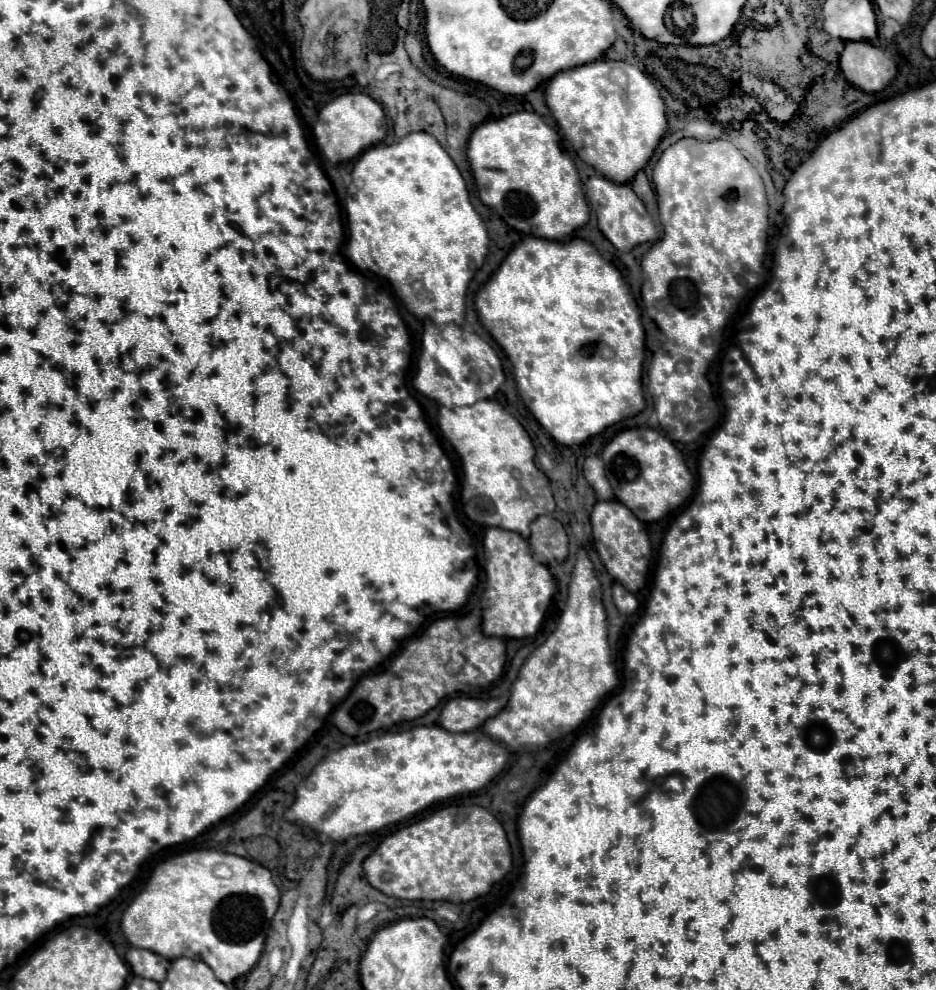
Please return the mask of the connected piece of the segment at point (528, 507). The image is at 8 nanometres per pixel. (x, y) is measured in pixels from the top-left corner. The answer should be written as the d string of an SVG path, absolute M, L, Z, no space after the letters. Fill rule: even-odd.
M480 399L462 407L440 407L438 425L462 457L464 489L460 501L464 513L474 523L516 531L528 539L530 523L540 515L552 513L556 503L546 473L534 465L536 449L526 429L494 399ZM482 503L486 509L480 507Z

